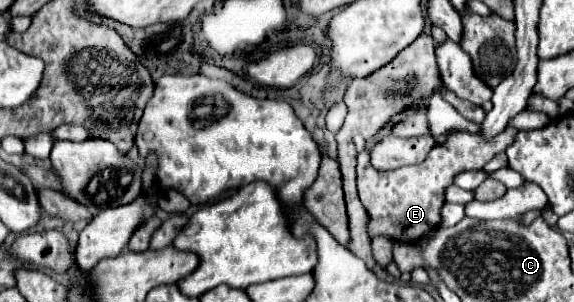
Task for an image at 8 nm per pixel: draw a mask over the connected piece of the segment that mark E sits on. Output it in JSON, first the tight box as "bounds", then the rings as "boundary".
{"bounds":[357,127,519,243],"boundary":[[[507,127],[493,143],[481,141],[481,137],[459,131],[453,133],[445,143],[435,145],[423,163],[401,167],[397,171],[377,171],[369,161],[369,153],[359,153],[357,157],[357,189],[359,199],[369,215],[367,233],[369,237],[387,237],[399,243],[415,243],[427,237],[441,223],[441,207],[445,203],[445,189],[453,185],[453,179],[463,171],[479,171],[489,159],[515,141],[519,129]]]}

